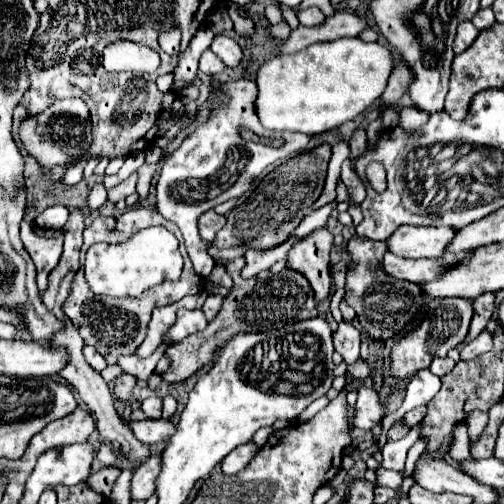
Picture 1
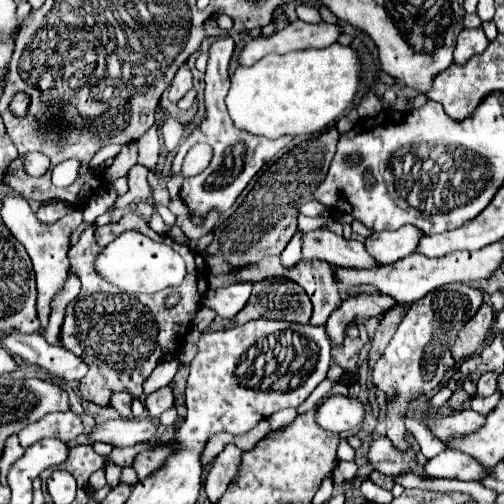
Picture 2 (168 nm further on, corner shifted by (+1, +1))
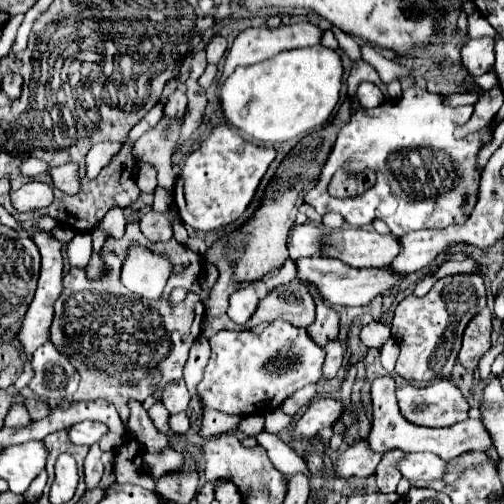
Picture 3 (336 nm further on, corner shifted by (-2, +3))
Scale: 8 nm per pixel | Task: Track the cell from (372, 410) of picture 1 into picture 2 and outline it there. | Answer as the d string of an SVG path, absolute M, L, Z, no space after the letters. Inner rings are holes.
M332 395L318 407L316 421L334 433L352 433L364 421L364 403L358 397Z

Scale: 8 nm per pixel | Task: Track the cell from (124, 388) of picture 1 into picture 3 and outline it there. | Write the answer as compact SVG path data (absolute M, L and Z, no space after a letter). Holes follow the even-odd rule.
M131 401L129 405L131 405L131 419L129 419L127 431L143 445L145 451L149 451L149 453L161 453L169 445L167 437L157 433L157 429L151 425L151 419L149 419L149 415L143 409L141 403Z

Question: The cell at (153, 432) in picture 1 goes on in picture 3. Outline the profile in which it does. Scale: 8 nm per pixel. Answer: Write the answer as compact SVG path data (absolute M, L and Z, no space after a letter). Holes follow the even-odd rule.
M81 421L81 423L71 425L67 429L67 435L75 445L93 445L99 441L99 437L105 431L107 431L107 427L99 421Z

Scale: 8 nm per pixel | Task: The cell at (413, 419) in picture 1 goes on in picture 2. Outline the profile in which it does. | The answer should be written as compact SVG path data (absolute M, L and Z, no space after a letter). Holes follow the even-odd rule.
M448 387L442 388L433 398L428 401L428 406L437 408L445 405L453 393L454 392Z

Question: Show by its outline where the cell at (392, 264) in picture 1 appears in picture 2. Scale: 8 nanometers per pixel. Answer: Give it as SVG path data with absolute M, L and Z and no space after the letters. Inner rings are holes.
M322 227L316 231L308 231L304 235L302 247L304 259L322 259L334 267L378 267L378 263L368 255L364 243L348 241L330 229Z

